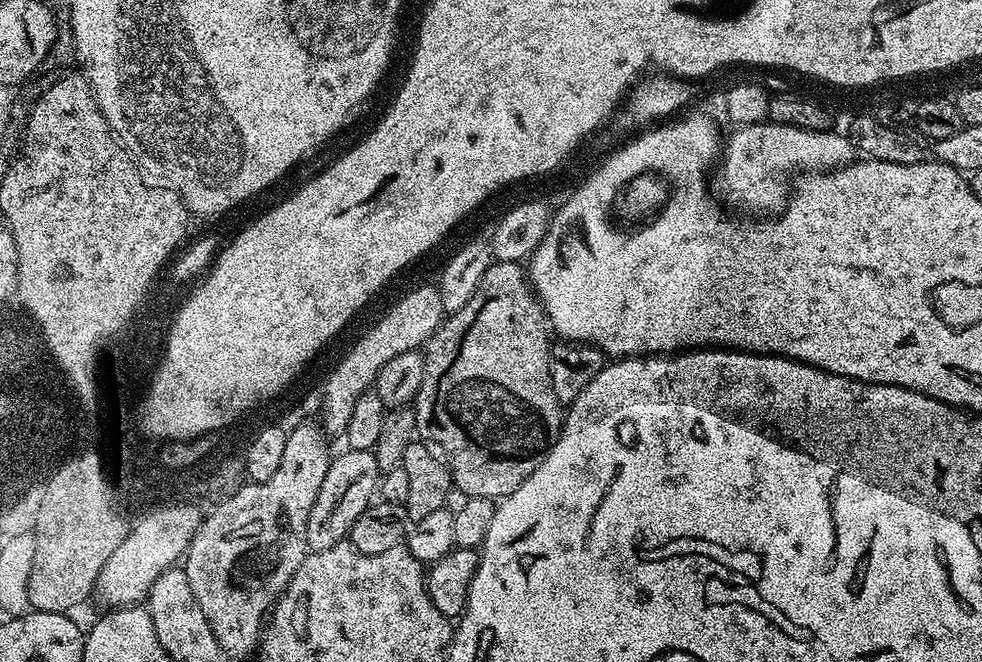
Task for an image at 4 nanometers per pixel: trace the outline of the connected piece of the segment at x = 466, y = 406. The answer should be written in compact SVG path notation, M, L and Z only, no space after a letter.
M495 261L482 274L482 282L478 282L478 290L474 290L470 302L451 313L422 349L424 377L414 401L416 431L429 445L439 449L452 473L453 485L468 497L499 501L518 490L538 470L560 437L562 405L554 398L550 382L552 353L548 336L550 328L532 291L525 265Z

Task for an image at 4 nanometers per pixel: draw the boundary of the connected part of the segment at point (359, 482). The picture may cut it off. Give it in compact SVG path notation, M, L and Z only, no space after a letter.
M344 450L341 456L331 457L326 478L322 478L322 490L318 490L318 498L308 519L308 546L311 551L321 552L347 537L354 522L358 522L358 514L373 503L381 475L375 451Z

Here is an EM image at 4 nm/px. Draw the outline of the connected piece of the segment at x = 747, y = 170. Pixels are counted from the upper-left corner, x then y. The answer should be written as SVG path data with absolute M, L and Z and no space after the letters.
M765 122L763 124L742 124L731 129L733 132L727 133L726 139L722 144L722 155L718 160L718 168L720 164L720 192L724 195L724 200L732 208L737 208L740 212L756 212L752 214L776 214L783 209L784 205L788 202L790 195L790 181L797 174L807 174L810 172L831 172L834 168L842 168L846 164L853 163L854 149L851 140L847 135L836 133L836 130L829 130L826 132L815 132L814 130L802 130L798 126L786 126L785 124L774 124Z

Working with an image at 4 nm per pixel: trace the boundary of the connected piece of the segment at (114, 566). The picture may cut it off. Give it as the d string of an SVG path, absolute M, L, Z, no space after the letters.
M191 508L155 511L144 515L140 528L132 538L109 560L104 575L96 579L95 595L109 609L126 608L147 601L148 591L156 585L156 580L168 571L187 553L194 534L200 529L202 516Z

